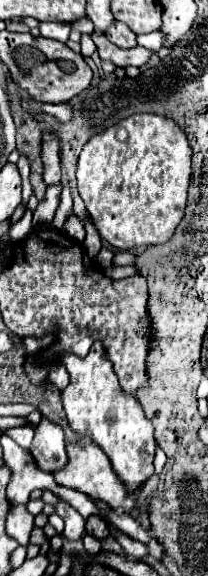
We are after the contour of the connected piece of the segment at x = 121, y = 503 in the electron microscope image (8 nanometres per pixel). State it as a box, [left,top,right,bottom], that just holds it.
[53,437,139,511]

